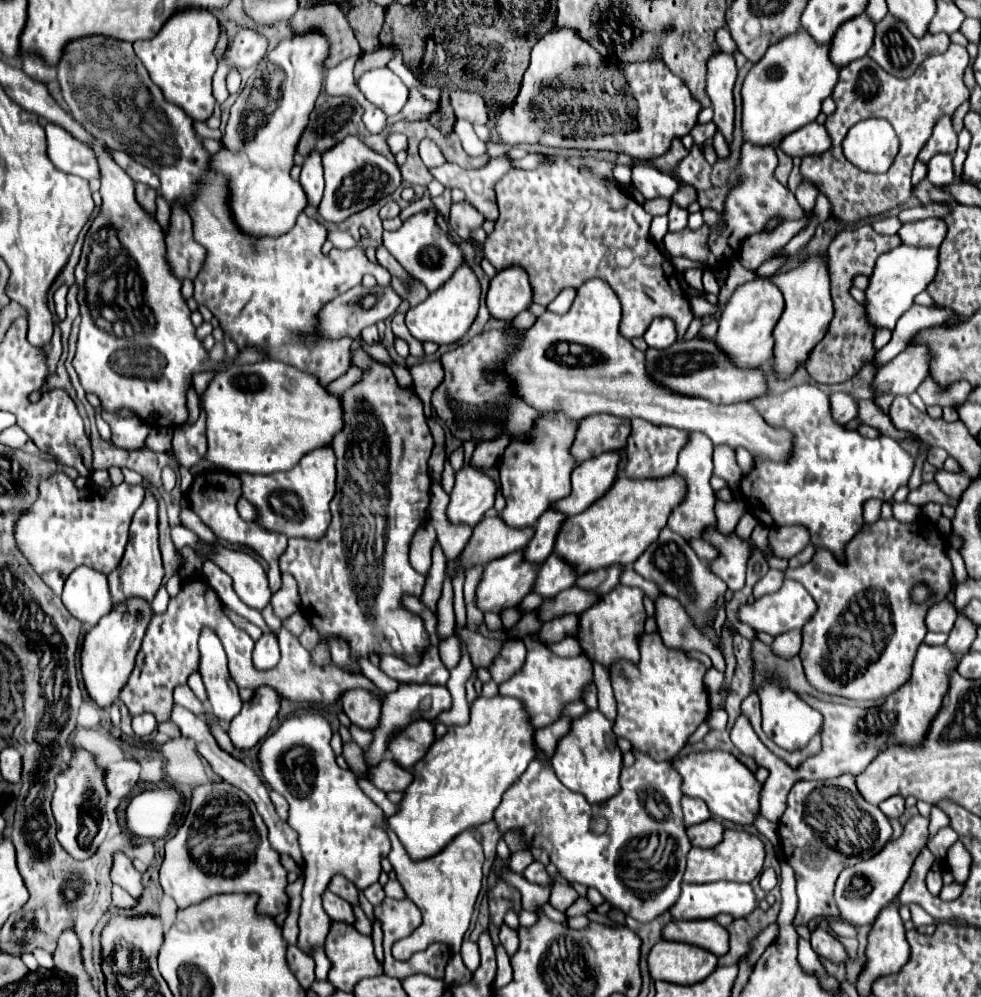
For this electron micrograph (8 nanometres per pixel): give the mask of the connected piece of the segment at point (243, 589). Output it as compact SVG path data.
M215 544L209 558L233 578L233 588L247 606L263 610L269 604L271 592L267 588L267 576L255 558L219 544Z

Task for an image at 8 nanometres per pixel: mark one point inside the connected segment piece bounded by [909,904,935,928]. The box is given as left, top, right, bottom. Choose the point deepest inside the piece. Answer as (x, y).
(918, 915)

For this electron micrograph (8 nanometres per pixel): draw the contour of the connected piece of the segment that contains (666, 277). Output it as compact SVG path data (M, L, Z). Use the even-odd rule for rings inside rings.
M555 156L551 164L543 164L535 170L511 168L495 186L499 220L493 234L489 234L485 240L485 256L497 270L509 264L521 264L531 278L535 302L543 306L553 302L563 288L579 288L589 278L603 278L621 300L623 316L619 332L625 338L643 336L653 318L667 316L675 320L681 340L689 322L693 320L689 300L679 288L673 264L659 252L659 248L649 236L649 222L653 216L647 214L643 206L639 206L629 194L623 194L613 186L605 186L599 180L601 176L611 178L613 166L613 162L595 158ZM585 168L593 168L593 174L589 174Z

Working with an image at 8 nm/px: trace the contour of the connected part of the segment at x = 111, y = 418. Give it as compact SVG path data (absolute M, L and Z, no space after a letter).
M103 412L103 420L111 426L113 444L128 450L136 450L144 445L146 437L151 431L151 426L143 420L134 416L132 418L121 418L117 414Z

